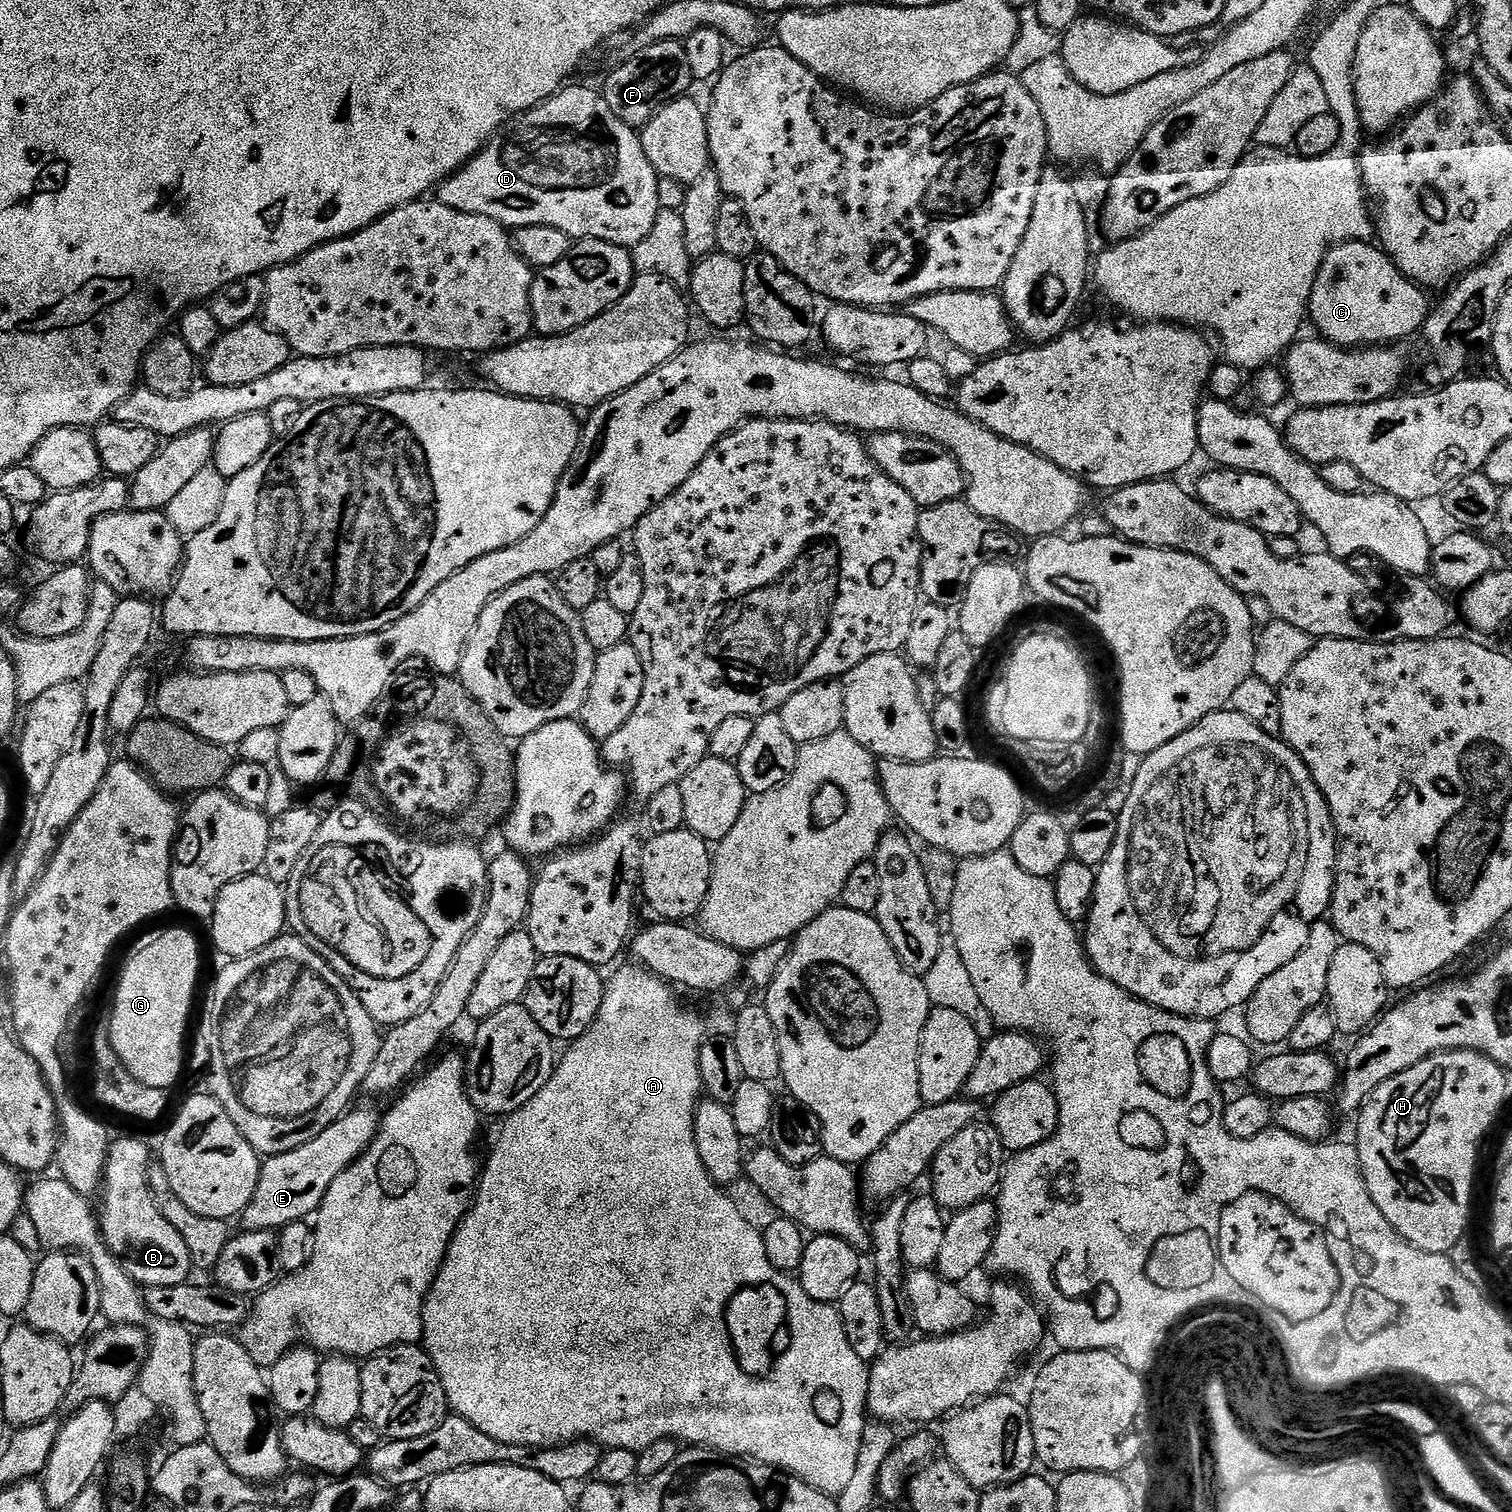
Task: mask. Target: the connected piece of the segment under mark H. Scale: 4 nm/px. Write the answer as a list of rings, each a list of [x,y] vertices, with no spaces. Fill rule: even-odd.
[[[1439,1052],[1382,1082],[1358,1113],[1360,1121],[1356,1124],[1354,1143],[1370,1198],[1374,1198],[1374,1206],[1382,1210],[1392,1229],[1406,1242],[1418,1246],[1418,1250],[1451,1253],[1468,1232],[1476,1155],[1480,1152],[1480,1139],[1504,1108],[1508,1096],[1508,1080],[1504,1076],[1507,1076],[1505,1069],[1480,1052]]]

